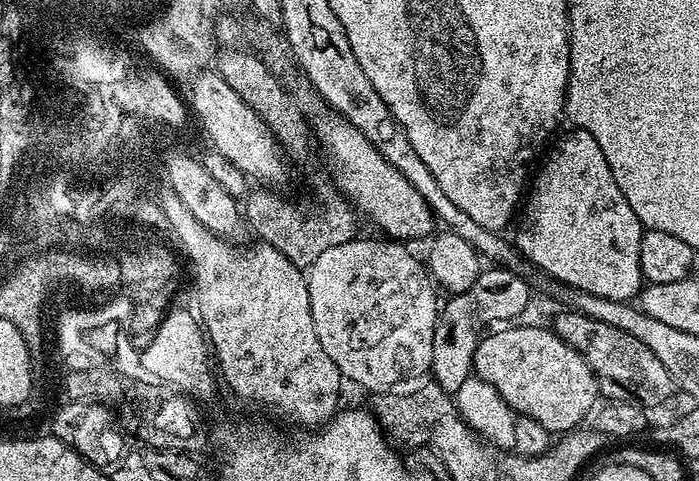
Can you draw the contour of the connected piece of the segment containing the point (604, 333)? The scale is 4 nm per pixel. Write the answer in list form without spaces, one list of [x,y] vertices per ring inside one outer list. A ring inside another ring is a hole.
[[[577,310],[561,311],[554,320],[554,330],[564,341],[592,368],[592,373],[596,376],[596,383],[600,385],[601,393],[612,400],[626,400],[632,406],[640,408],[664,406],[674,391],[674,381],[665,366],[655,357],[654,351],[649,346],[643,344],[642,340],[632,337],[626,330],[615,329],[614,326],[607,325],[606,322],[595,321],[594,318],[584,316]]]

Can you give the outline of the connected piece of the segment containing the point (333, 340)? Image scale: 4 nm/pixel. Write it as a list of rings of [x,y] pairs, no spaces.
[[[355,238],[325,250],[307,271],[310,308],[314,330],[323,350],[339,368],[341,377],[370,390],[387,393],[410,376],[427,375],[431,371],[433,334],[438,319],[438,303],[434,282],[427,267],[403,243],[379,238]]]

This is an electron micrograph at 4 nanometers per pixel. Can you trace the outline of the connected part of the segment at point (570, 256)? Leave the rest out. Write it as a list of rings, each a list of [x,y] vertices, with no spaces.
[[[573,127],[571,131],[557,142],[556,149],[549,154],[544,173],[536,180],[532,197],[531,192],[527,197],[528,209],[524,212],[524,225],[514,239],[515,247],[524,260],[537,264],[546,275],[569,284],[569,289],[598,298],[635,301],[645,283],[640,251],[646,229],[638,214],[630,210],[630,202],[626,202],[622,190],[618,190],[618,182],[614,182],[614,174],[610,174],[610,162],[606,162],[606,154],[602,154],[598,142],[594,142],[586,130]]]

